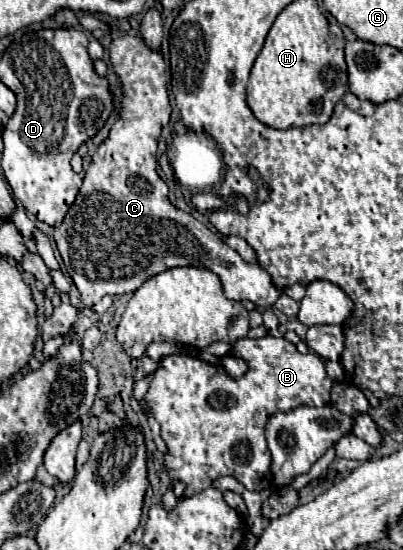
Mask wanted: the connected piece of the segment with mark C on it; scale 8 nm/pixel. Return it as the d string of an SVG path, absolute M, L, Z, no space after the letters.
M115 36L109 46L109 58L113 70L121 82L121 110L119 118L109 130L109 136L97 146L97 152L91 160L91 166L85 172L83 186L63 218L61 226L55 228L55 242L63 256L67 274L73 278L77 290L81 292L81 300L87 306L99 302L105 294L133 294L143 286L151 276L161 274L161 260L167 268L177 266L197 266L215 272L223 284L225 296L229 300L251 300L259 308L271 308L273 302L283 294L277 286L273 286L269 274L259 264L247 264L233 248L229 248L215 232L211 232L205 224L195 220L189 212L175 208L169 202L169 188L157 174L157 142L165 122L169 122L171 106L165 86L165 68L163 54L159 50L151 50L137 36Z

